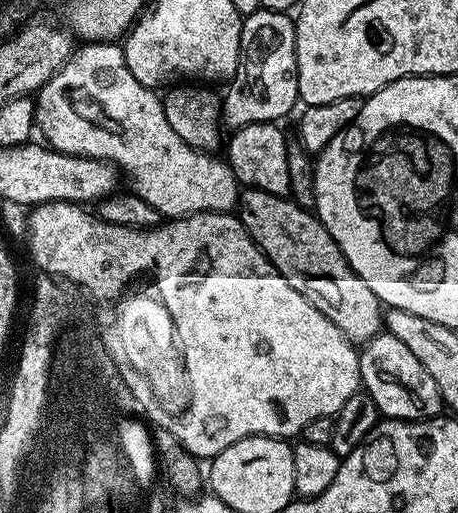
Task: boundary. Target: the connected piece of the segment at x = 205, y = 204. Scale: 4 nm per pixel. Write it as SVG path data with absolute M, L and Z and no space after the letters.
M87 43L82 48L43 84L34 98L35 124L38 132L43 132L42 140L58 153L110 162L125 174L126 180L127 177L131 180L133 193L156 214L164 213L164 218L190 217L192 213L231 213L241 189L230 164L223 159L210 161L206 152L192 149L179 138L165 119L163 101L133 79L118 44Z

